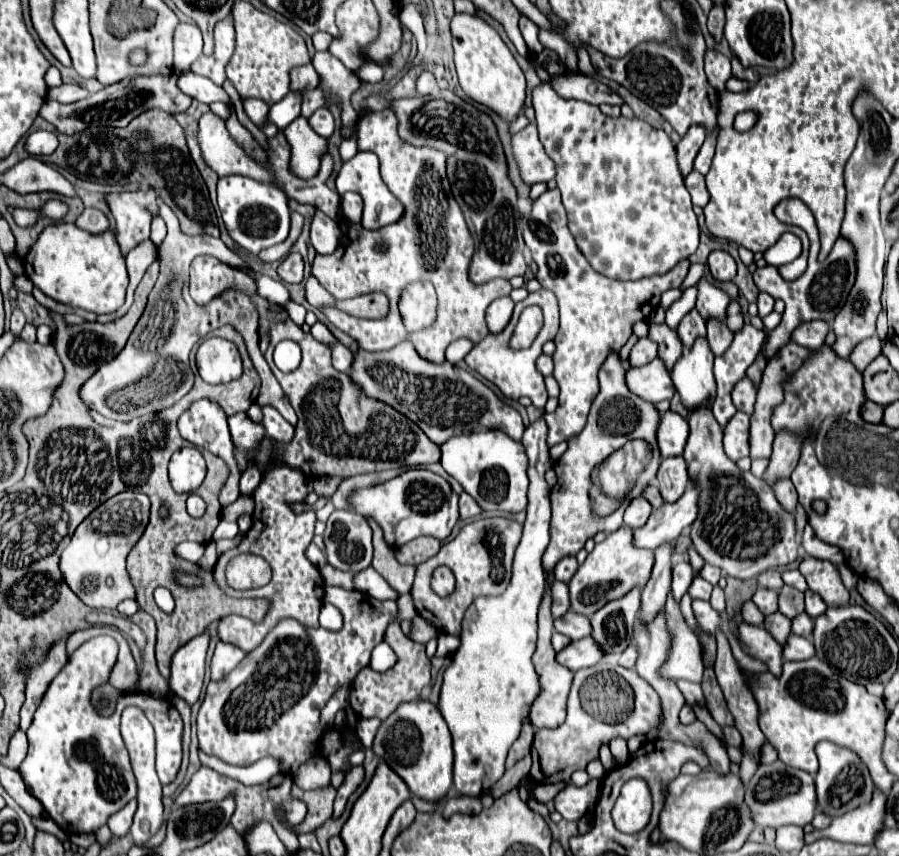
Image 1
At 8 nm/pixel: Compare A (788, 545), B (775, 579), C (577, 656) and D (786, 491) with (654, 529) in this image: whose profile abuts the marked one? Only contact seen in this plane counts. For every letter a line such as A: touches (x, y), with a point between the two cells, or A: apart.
A: touches (699, 500)
B: apart
C: apart
D: apart

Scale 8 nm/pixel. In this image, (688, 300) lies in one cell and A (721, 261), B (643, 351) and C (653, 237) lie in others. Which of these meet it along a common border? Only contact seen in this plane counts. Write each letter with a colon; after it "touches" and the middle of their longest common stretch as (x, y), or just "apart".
A: apart
B: apart
C: apart

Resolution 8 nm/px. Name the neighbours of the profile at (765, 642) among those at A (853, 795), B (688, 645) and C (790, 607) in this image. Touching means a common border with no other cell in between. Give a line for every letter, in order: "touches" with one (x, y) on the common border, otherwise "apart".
A: apart
B: apart
C: apart

